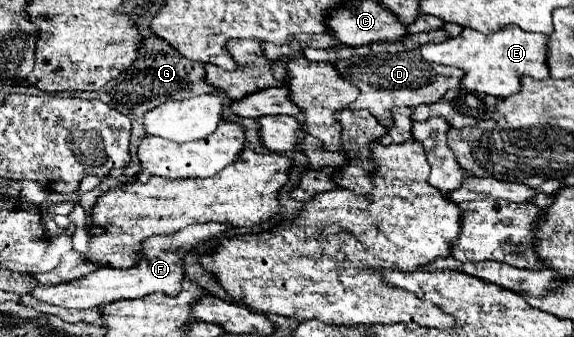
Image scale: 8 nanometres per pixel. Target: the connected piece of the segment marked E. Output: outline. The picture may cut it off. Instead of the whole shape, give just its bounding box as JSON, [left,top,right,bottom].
[419,25,549,99]

